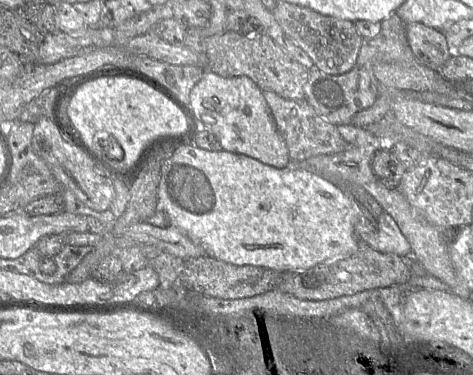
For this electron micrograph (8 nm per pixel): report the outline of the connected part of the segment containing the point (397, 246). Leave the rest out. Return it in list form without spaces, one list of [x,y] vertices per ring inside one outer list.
[[[383,210],[377,217],[377,230],[369,236],[363,235],[363,241],[374,250],[383,253],[393,253],[408,261],[411,256],[411,246],[406,237],[402,234],[392,216]]]

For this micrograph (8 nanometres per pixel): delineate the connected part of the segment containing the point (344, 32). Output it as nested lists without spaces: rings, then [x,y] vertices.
[[[277,1],[272,14],[285,34],[308,54],[322,72],[340,75],[354,67],[364,39],[353,22],[325,16],[310,8],[284,1]]]

